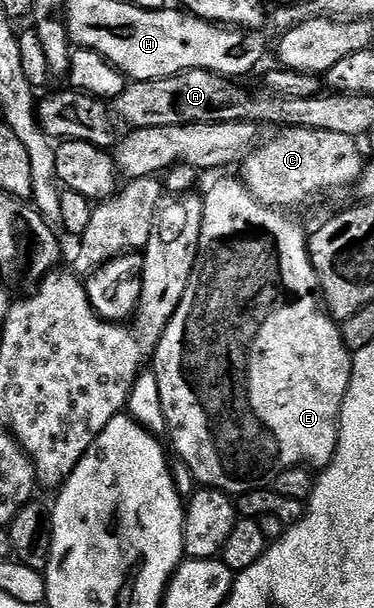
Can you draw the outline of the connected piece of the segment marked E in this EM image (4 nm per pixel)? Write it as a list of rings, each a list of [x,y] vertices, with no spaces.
[[[234,178],[234,180],[218,180],[218,181],[216,181],[216,182],[215,182],[215,184],[214,184],[214,185],[212,185],[212,186],[211,186],[211,188],[210,188],[210,189],[208,189],[208,190],[207,190],[207,192],[204,192],[204,199],[203,199],[203,202],[202,202],[202,233],[201,233],[201,234],[200,234],[200,246],[199,246],[199,247],[198,247],[198,263],[197,263],[197,268],[196,268],[196,279],[195,279],[195,280],[194,280],[194,281],[193,281],[193,282],[191,282],[191,284],[189,284],[189,285],[188,285],[188,287],[186,287],[186,293],[185,293],[185,294],[184,294],[184,298],[183,298],[183,299],[182,299],[182,301],[181,301],[181,302],[180,302],[180,306],[179,306],[179,307],[178,307],[178,309],[177,309],[177,310],[176,310],[176,314],[175,314],[175,315],[174,315],[174,317],[173,317],[173,318],[172,318],[172,319],[170,319],[170,321],[169,321],[169,322],[168,322],[168,326],[167,326],[167,327],[166,327],[166,329],[165,329],[165,330],[164,330],[164,334],[163,334],[163,335],[162,335],[162,337],[161,337],[161,338],[160,338],[160,342],[159,342],[159,343],[158,343],[158,349],[156,349],[156,350],[155,350],[155,352],[154,352],[154,355],[153,355],[153,357],[152,357],[152,363],[154,363],[154,365],[152,365],[152,371],[153,371],[153,373],[154,373],[154,377],[156,377],[156,378],[157,378],[157,379],[158,379],[158,381],[159,381],[159,382],[160,382],[160,406],[164,406],[164,418],[165,418],[165,419],[166,419],[166,426],[165,426],[165,431],[166,431],[166,432],[167,432],[167,433],[169,433],[169,432],[170,432],[170,444],[171,444],[171,445],[170,445],[170,444],[169,444],[169,447],[170,447],[170,448],[171,448],[171,449],[172,449],[172,452],[173,452],[173,448],[172,448],[172,447],[174,447],[174,452],[175,452],[175,454],[176,454],[176,455],[178,455],[178,457],[177,457],[177,459],[178,459],[178,460],[179,460],[179,461],[181,461],[181,463],[183,463],[183,464],[185,464],[185,466],[186,466],[186,469],[188,469],[188,471],[190,471],[190,472],[191,472],[191,474],[193,474],[193,475],[194,475],[194,478],[195,478],[195,481],[197,481],[197,483],[198,483],[198,484],[199,484],[199,485],[202,485],[202,486],[205,486],[205,487],[207,487],[207,488],[219,488],[219,489],[220,489],[220,490],[221,490],[221,491],[222,491],[222,492],[228,492],[228,493],[231,493],[231,494],[241,494],[241,493],[243,493],[243,492],[253,492],[253,491],[254,491],[254,489],[256,489],[256,488],[261,488],[261,487],[263,487],[263,486],[266,486],[266,485],[269,485],[269,484],[270,484],[270,483],[271,483],[271,481],[273,481],[273,479],[274,479],[274,477],[275,477],[275,476],[279,476],[279,474],[281,474],[281,472],[283,472],[283,471],[284,471],[284,470],[288,470],[288,469],[289,469],[289,468],[297,468],[297,467],[299,467],[299,466],[309,466],[309,467],[310,467],[310,468],[311,468],[311,469],[314,469],[314,470],[321,470],[321,469],[323,469],[323,468],[325,468],[325,467],[326,467],[326,465],[327,465],[327,464],[329,464],[329,463],[330,463],[330,460],[331,460],[331,458],[333,458],[333,456],[334,456],[334,451],[336,451],[336,449],[337,449],[337,448],[338,448],[338,419],[339,419],[339,418],[340,418],[340,410],[341,410],[341,409],[342,409],[342,407],[343,407],[343,406],[344,406],[344,394],[348,394],[348,386],[349,386],[349,385],[350,385],[350,379],[351,379],[351,378],[352,378],[352,366],[353,366],[353,365],[354,365],[354,362],[353,362],[353,359],[352,359],[352,353],[351,353],[351,351],[350,351],[350,349],[349,349],[349,348],[347,348],[347,346],[346,346],[346,344],[345,344],[345,342],[344,342],[344,341],[342,341],[342,330],[341,330],[341,327],[339,327],[339,325],[338,325],[338,324],[337,324],[337,323],[336,323],[336,321],[335,321],[335,319],[334,319],[334,317],[333,317],[333,316],[331,316],[331,315],[330,315],[330,313],[329,313],[329,312],[327,312],[327,311],[326,311],[326,309],[325,309],[325,307],[324,307],[324,301],[323,301],[323,299],[322,299],[322,297],[321,297],[321,295],[320,295],[320,289],[319,289],[319,287],[318,287],[318,275],[317,275],[317,274],[316,274],[316,270],[315,270],[315,269],[314,269],[314,267],[313,267],[313,266],[312,266],[312,262],[311,262],[311,261],[310,261],[310,245],[309,245],[309,243],[308,243],[308,236],[307,236],[307,233],[306,233],[306,232],[305,232],[305,231],[304,231],[304,232],[303,232],[303,233],[302,233],[302,228],[301,228],[301,226],[300,226],[300,225],[298,225],[298,224],[297,224],[297,222],[296,222],[296,221],[294,221],[294,220],[289,220],[289,218],[288,218],[288,217],[286,217],[286,216],[285,216],[285,214],[287,214],[287,213],[286,213],[286,212],[285,212],[285,211],[282,211],[282,210],[279,210],[279,209],[278,209],[278,208],[277,208],[277,207],[270,207],[270,206],[268,206],[268,205],[262,205],[262,204],[261,204],[261,202],[260,202],[260,201],[257,201],[257,200],[256,200],[256,198],[254,198],[254,197],[253,197],[253,196],[252,196],[252,194],[251,194],[251,193],[250,193],[250,192],[249,192],[249,190],[248,190],[248,189],[247,189],[247,188],[246,188],[246,187],[245,187],[245,185],[244,185],[244,184],[243,184],[243,183],[242,183],[242,181],[241,181],[241,179],[238,179],[238,178]]]

